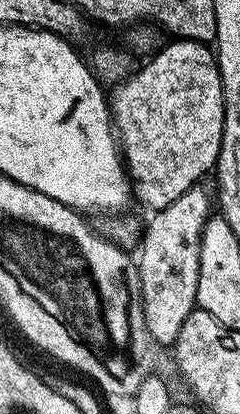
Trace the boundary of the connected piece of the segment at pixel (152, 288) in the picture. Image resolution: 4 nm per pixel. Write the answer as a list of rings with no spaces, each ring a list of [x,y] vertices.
[[[203,185],[190,187],[173,205],[154,212],[141,231],[137,255],[137,295],[143,298],[143,323],[159,343],[174,344],[185,317],[196,310],[197,277],[201,261],[201,233],[213,215],[213,195]]]

